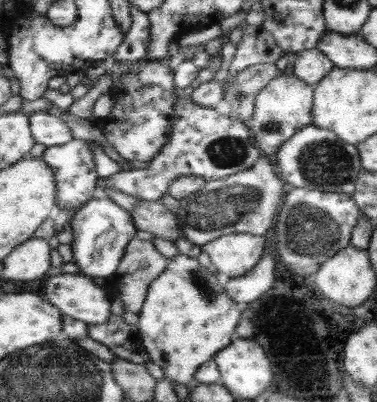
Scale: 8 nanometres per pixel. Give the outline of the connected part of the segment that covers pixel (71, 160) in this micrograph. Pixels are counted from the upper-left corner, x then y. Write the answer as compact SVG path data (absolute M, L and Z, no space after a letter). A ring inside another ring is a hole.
M73 138L65 145L46 147L42 159L53 168L55 186L57 186L58 207L61 209L78 209L93 196L97 188L98 173L93 162L91 142L86 139Z

